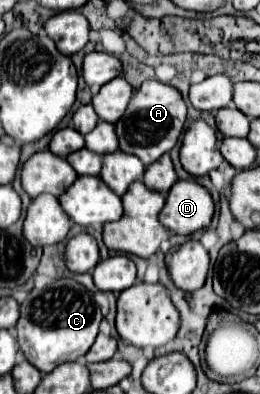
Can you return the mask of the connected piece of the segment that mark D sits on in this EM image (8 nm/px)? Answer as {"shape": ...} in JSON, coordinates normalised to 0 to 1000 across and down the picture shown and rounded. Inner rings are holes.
{"shape":[[[723,454],[662,470],[608,561],[669,596],[738,596],[800,576],[815,546],[823,510],[808,490],[769,464]]]}

